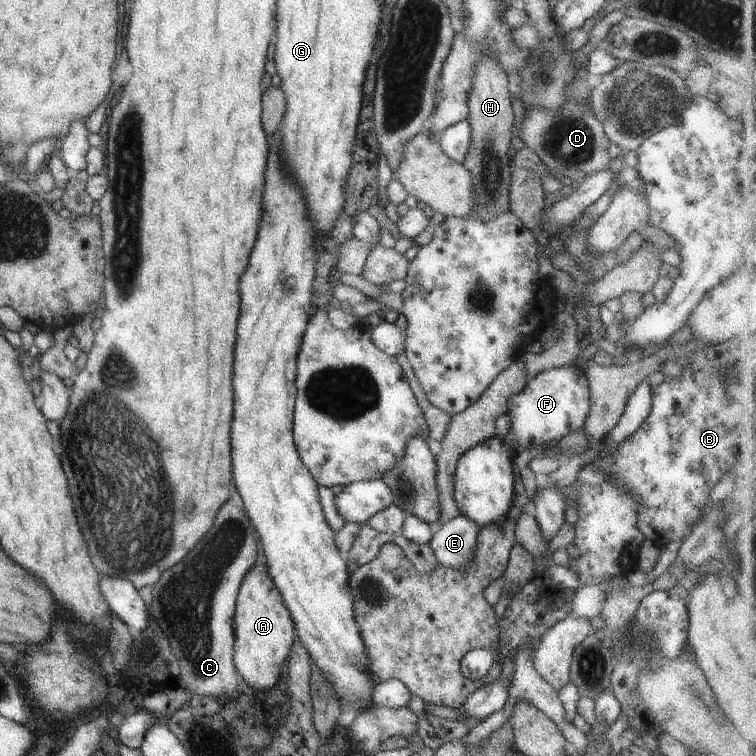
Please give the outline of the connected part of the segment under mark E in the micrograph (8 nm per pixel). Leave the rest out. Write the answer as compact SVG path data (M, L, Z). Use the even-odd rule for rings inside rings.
M459 514L435 526L426 543L439 565L453 570L465 570L471 566L471 558L475 556L477 534L479 526L467 516Z

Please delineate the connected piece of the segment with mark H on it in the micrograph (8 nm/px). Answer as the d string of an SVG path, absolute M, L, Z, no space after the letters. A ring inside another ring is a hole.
M483 56L479 62L473 64L471 90L467 96L469 112L466 116L469 120L471 134L462 165L471 175L471 188L474 190L474 204L477 207L474 207L467 217L475 216L477 220L486 221L510 210L508 208L508 190L511 158L508 155L508 149L513 136L511 98L512 95L507 91L507 75L499 68L495 58Z

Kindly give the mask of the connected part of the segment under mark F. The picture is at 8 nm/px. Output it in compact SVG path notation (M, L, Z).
M573 364L537 370L521 392L507 400L509 433L514 439L515 452L527 448L542 448L550 441L561 440L579 430L589 412L589 388L584 371Z

